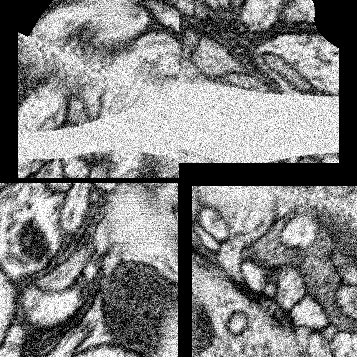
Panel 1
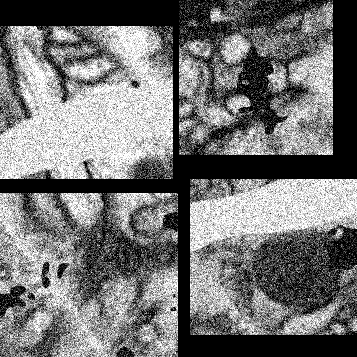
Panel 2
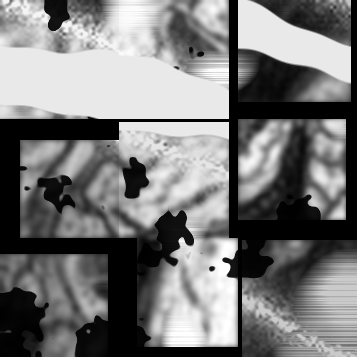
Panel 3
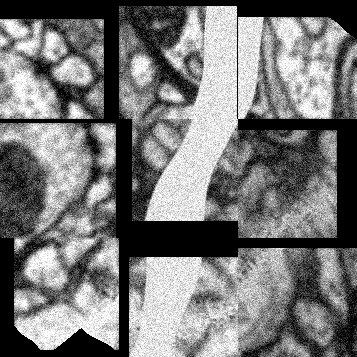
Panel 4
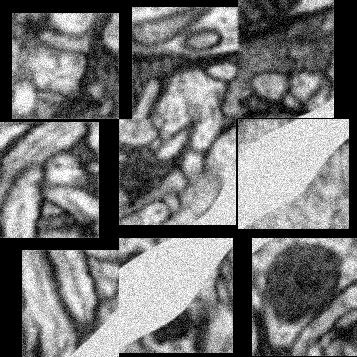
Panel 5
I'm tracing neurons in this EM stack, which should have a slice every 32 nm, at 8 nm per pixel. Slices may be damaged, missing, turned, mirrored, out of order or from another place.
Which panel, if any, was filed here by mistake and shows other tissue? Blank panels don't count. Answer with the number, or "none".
3

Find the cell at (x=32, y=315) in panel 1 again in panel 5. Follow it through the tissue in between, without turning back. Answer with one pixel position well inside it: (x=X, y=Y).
(x=223, y=338)

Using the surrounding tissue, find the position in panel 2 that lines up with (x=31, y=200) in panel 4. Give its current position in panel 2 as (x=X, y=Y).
(x=277, y=247)

